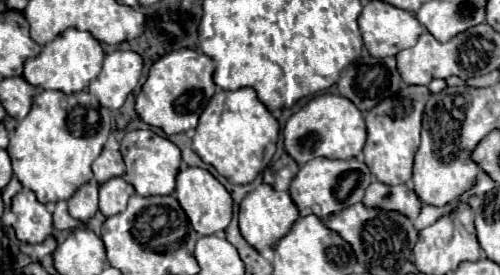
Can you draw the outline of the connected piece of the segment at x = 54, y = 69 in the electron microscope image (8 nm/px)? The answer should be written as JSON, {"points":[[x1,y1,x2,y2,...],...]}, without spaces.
{"points":[[68,28,58,38,48,42,38,56,26,60,24,78,26,82,42,90,60,90,64,94,74,94,86,90,88,84,100,74,102,60,104,60,104,50,90,32]]}

